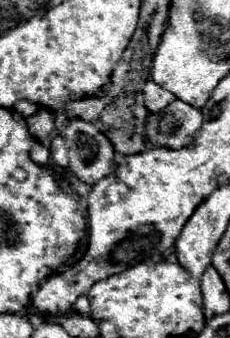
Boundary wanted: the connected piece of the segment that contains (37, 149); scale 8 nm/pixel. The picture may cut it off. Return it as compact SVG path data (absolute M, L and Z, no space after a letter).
M42 143L32 145L30 157L32 157L32 161L36 161L36 165L44 165L50 159L50 155L48 155L48 151L46 151L46 147Z

